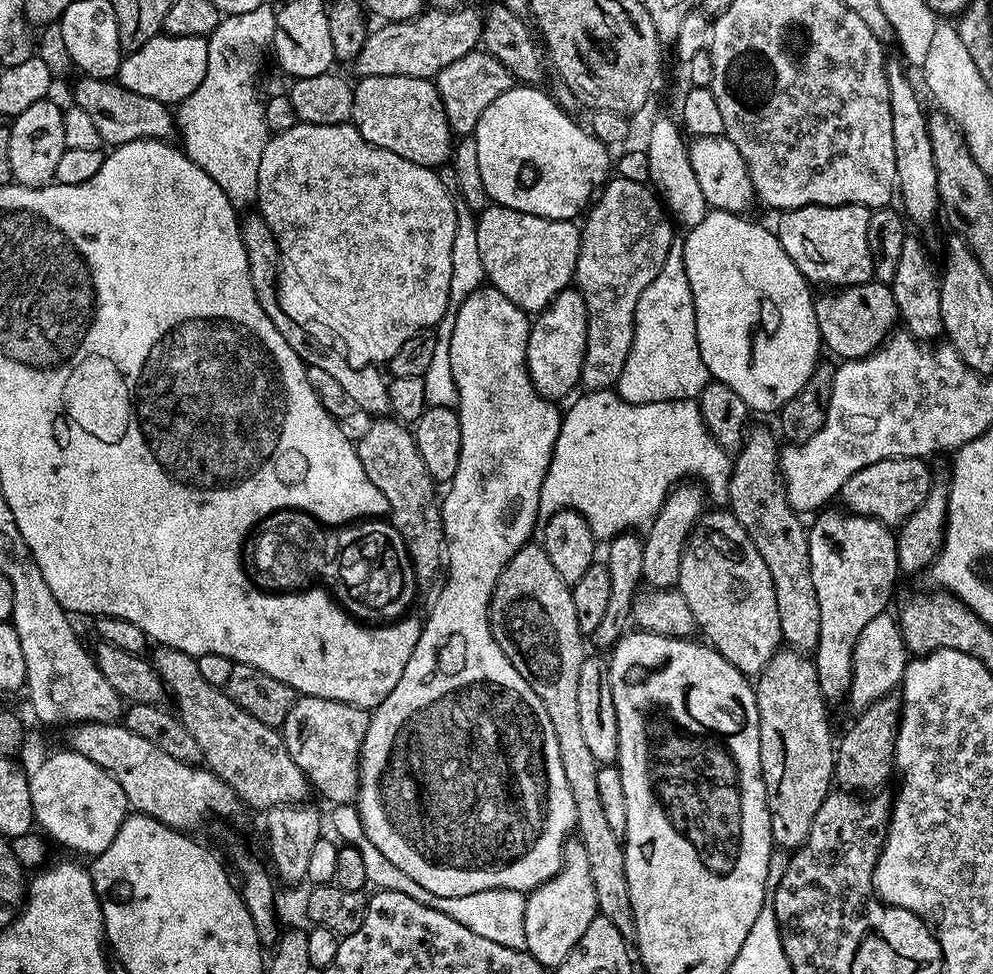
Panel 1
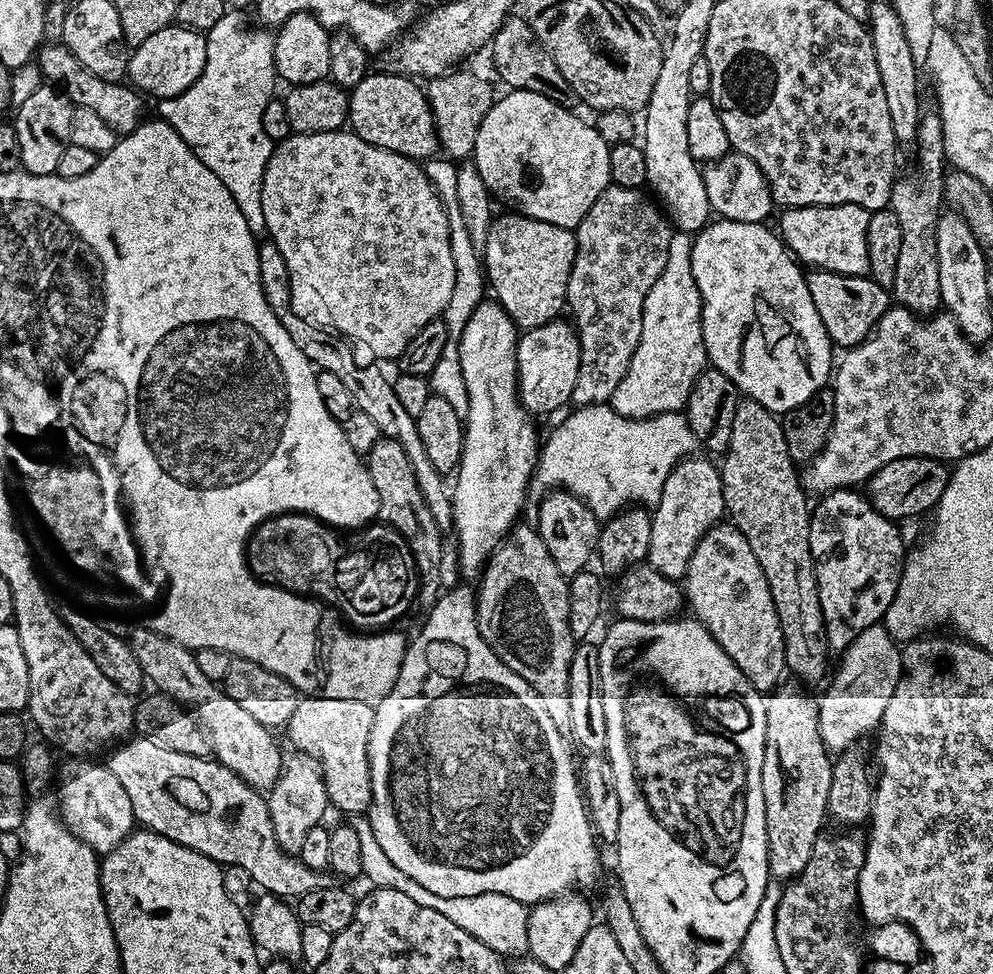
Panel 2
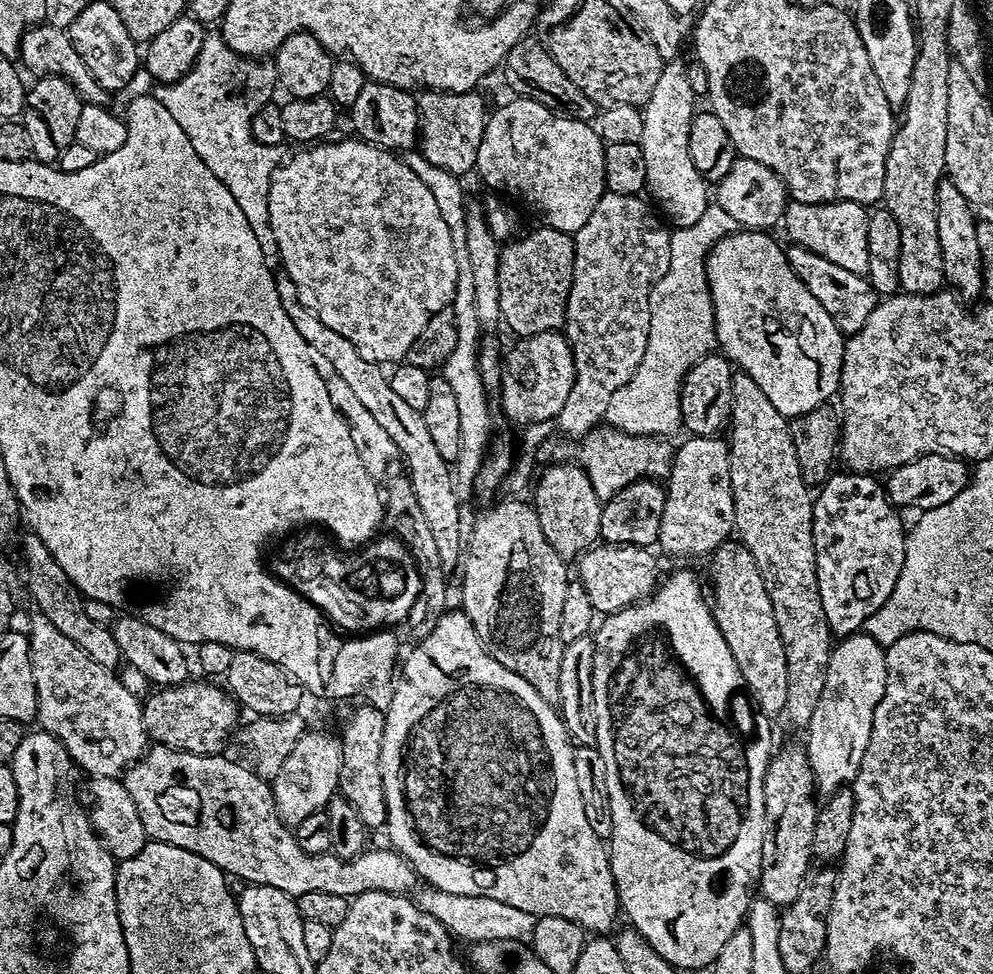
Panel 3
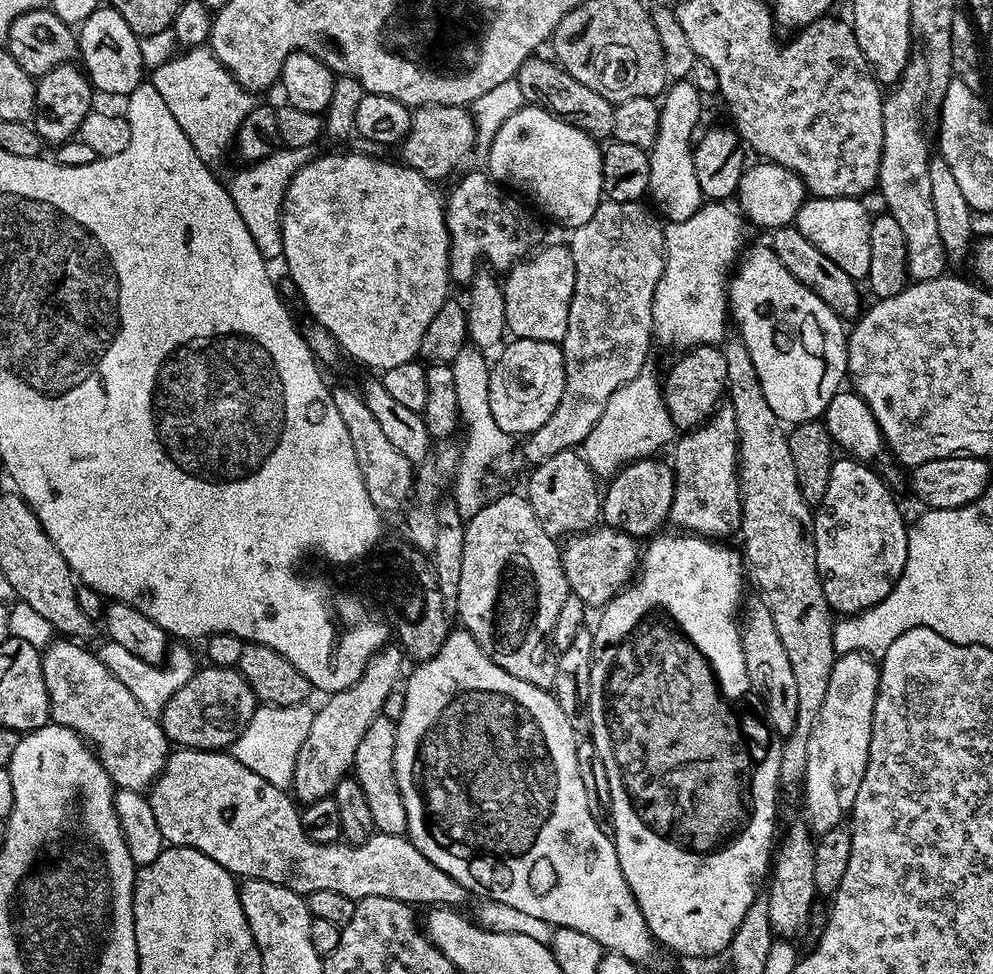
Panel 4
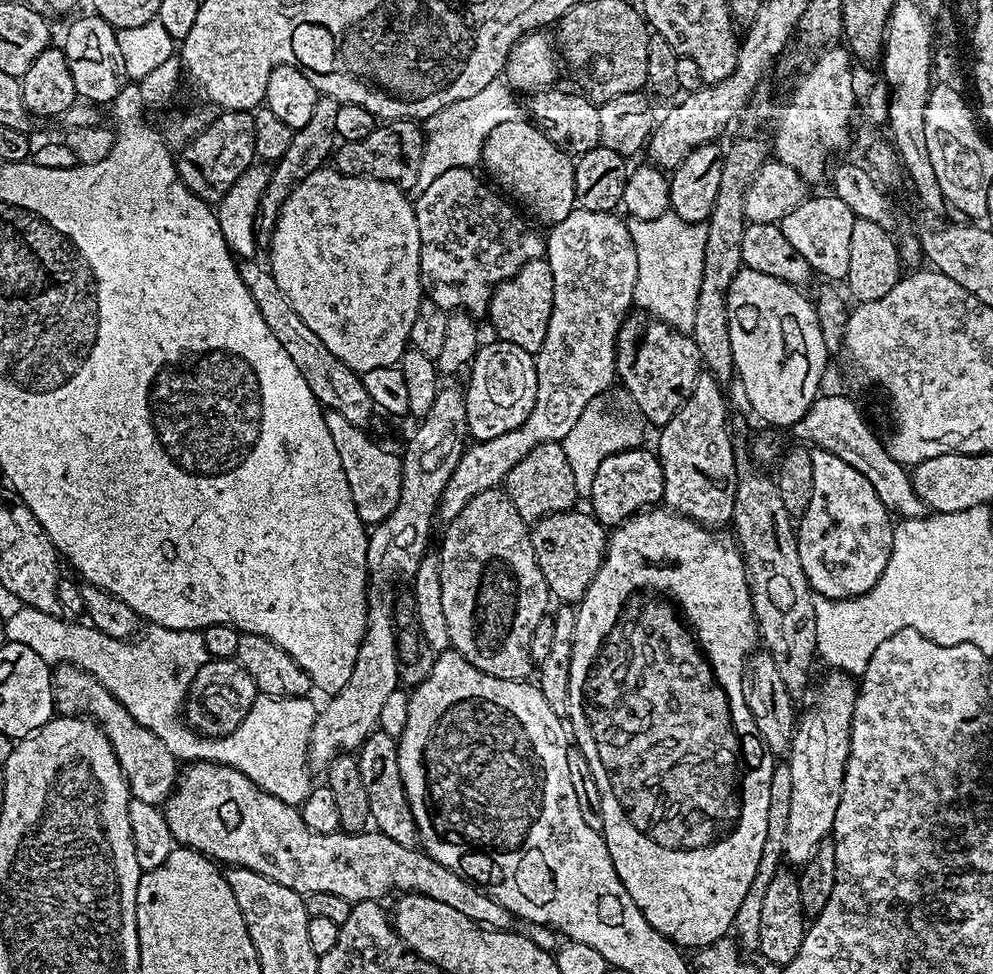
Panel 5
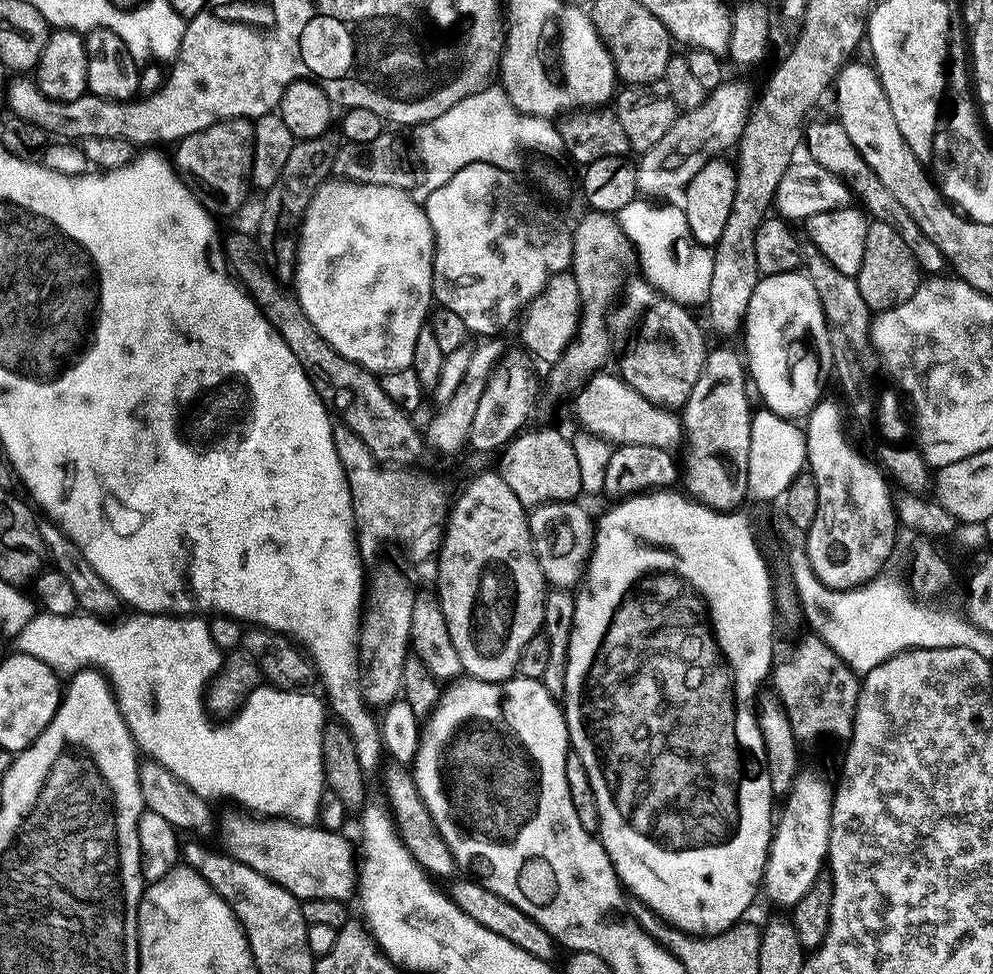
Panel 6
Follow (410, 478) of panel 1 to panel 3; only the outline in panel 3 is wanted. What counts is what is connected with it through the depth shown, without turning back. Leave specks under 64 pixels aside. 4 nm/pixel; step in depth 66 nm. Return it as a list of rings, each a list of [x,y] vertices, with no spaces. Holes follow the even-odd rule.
[[[407,475],[387,477],[388,496],[386,492],[386,511],[383,523],[388,524],[387,531],[396,539],[404,543],[410,550],[410,554],[416,563],[416,569],[420,572],[420,590],[414,606],[408,611],[407,627],[414,630],[415,639],[421,640],[440,621],[447,611],[448,590],[444,582],[445,565],[441,562],[441,555],[438,553],[438,545],[434,537],[430,535],[430,526],[426,526],[426,518],[422,515],[422,509],[418,506],[418,498],[414,498],[414,490],[410,486]]]

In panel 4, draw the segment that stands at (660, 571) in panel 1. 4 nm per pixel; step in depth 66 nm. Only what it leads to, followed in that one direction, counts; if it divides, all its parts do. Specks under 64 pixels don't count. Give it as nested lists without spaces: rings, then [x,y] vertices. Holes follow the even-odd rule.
[[[717,411],[707,422],[685,431],[671,449],[670,467],[674,478],[674,498],[668,520],[676,523],[681,533],[695,534],[705,538],[724,538],[737,531],[740,526],[740,480],[738,477],[738,445],[736,442],[736,421],[731,411]]]

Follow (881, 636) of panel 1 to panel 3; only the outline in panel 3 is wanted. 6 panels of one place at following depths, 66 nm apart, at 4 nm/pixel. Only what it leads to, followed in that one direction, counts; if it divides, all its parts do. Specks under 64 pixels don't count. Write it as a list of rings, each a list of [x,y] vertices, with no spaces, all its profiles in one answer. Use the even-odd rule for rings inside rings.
[[[867,634],[845,636],[833,647],[826,669],[826,682],[818,706],[806,729],[808,764],[816,779],[816,787],[824,794],[851,785],[862,766],[866,742],[874,722],[874,710],[886,694],[886,648]]]

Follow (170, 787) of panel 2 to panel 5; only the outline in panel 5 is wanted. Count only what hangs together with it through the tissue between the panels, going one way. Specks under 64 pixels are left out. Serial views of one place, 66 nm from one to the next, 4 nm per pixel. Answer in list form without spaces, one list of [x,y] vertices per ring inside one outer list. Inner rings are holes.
[[[192,762],[185,768],[188,769],[185,772],[183,769],[179,773],[171,796],[162,805],[164,817],[170,826],[170,834],[177,845],[201,852],[203,856],[224,866],[254,870],[278,882],[278,886],[286,886],[301,894],[325,892],[338,894],[338,898],[346,898],[353,902],[380,902],[385,899],[383,896],[388,896],[391,892],[415,894],[434,898],[434,902],[446,902],[446,906],[458,910],[458,914],[466,914],[466,918],[489,930],[508,930],[513,927],[514,917],[510,910],[506,910],[506,906],[487,896],[472,881],[442,866],[442,862],[434,862],[434,858],[430,858],[423,850],[402,846],[375,830],[365,830],[356,835],[343,831],[334,834],[314,834],[314,830],[310,830],[310,826],[302,822],[302,814],[297,805],[287,804],[264,792],[254,782],[250,782],[250,778],[246,778],[244,772],[234,770],[225,764],[207,762]]]

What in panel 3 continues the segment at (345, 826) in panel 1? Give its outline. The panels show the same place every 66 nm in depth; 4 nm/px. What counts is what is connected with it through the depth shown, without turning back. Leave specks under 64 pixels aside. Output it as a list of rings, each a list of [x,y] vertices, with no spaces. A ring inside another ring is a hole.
[[[424,886],[415,891],[414,899],[420,909],[438,918],[457,939],[462,938],[472,944],[513,943],[521,942],[522,939],[525,941],[531,937],[536,927],[537,919],[529,912],[485,896],[450,894]]]

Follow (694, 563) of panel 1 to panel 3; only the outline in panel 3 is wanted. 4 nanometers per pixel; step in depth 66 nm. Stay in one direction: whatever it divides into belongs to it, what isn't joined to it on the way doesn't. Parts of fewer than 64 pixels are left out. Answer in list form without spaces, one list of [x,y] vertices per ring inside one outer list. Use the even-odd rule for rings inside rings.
[[[739,542],[719,544],[711,553],[711,560],[712,596],[710,592],[710,607],[712,617],[716,620],[718,630],[722,630],[722,638],[726,638],[726,646],[730,646],[730,654],[734,654],[734,662],[738,662],[738,670],[744,679],[744,687],[750,693],[755,707],[765,717],[779,717],[787,700],[786,650],[782,646],[782,638],[778,634],[778,622],[774,622],[774,606],[770,606],[770,594],[766,594],[762,574],[758,574],[758,566],[754,562],[750,550],[746,550],[744,545]]]

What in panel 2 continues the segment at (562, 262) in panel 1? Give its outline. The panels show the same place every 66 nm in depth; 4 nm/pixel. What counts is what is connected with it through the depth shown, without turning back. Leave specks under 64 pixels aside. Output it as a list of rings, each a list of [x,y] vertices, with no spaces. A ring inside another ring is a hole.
[[[497,215],[489,226],[482,253],[486,284],[496,303],[510,314],[517,329],[537,328],[565,311],[568,279],[576,257],[576,234],[571,228],[554,226],[529,216],[508,215],[512,216]]]

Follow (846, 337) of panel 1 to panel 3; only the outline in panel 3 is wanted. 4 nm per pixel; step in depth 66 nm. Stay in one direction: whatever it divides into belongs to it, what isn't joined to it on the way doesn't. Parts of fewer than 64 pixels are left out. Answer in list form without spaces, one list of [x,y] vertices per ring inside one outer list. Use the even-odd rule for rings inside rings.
[[[792,244],[787,253],[794,274],[798,274],[806,290],[810,290],[814,298],[818,298],[822,310],[826,310],[840,333],[849,337],[866,326],[866,318],[870,318],[878,303],[876,291],[872,289],[867,275],[846,270],[846,266],[834,266],[834,262],[806,250],[800,244]]]

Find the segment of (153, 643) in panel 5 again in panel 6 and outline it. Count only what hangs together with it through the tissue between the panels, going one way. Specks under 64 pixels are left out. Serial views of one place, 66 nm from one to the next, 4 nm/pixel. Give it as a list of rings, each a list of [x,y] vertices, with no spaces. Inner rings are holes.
[[[40,610],[37,611],[35,616],[30,618],[30,622],[26,622],[26,626],[22,626],[22,630],[14,637],[14,644],[16,644],[14,648],[17,652],[30,654],[30,658],[38,658],[38,662],[46,662],[46,666],[50,666],[53,672],[61,678],[71,678],[77,672],[83,672],[85,668],[94,668],[96,671],[102,672],[115,695],[117,704],[120,705],[120,713],[123,714],[124,721],[128,723],[128,728],[132,732],[135,745],[142,752],[144,750],[152,755],[149,757],[152,757],[157,763],[166,766],[191,792],[196,792],[199,796],[205,798],[211,798],[211,796],[234,796],[240,803],[250,808],[248,810],[251,813],[265,814],[272,818],[294,820],[298,824],[312,824],[317,819],[320,812],[320,799],[326,790],[323,762],[320,754],[321,732],[324,731],[326,725],[326,718],[324,718],[326,704],[321,697],[320,701],[318,697],[311,696],[313,693],[308,690],[302,692],[284,692],[280,688],[257,686],[249,692],[243,707],[231,719],[227,722],[215,724],[206,711],[205,691],[209,685],[209,681],[221,669],[222,653],[218,646],[214,646],[214,638],[210,638],[208,620],[205,617],[193,615],[174,616],[158,612],[136,612],[132,614],[129,620],[124,621],[122,624],[112,624],[116,623],[91,614],[63,616],[62,614]]]

